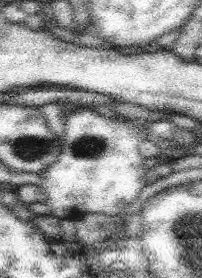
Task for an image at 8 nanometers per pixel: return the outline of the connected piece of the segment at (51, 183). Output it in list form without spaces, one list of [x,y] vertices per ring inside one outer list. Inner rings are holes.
[[[76,107],[67,118],[65,137],[61,141],[60,155],[52,167],[44,170],[44,178],[40,187],[47,194],[46,203],[51,208],[51,215],[59,220],[74,219],[86,213],[102,213],[116,218],[134,202],[142,188],[146,186],[148,168],[144,164],[144,156],[140,154],[139,145],[142,144],[144,133],[139,132],[135,125],[126,121],[117,121],[101,116],[90,107]]]

